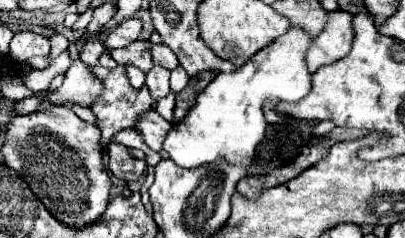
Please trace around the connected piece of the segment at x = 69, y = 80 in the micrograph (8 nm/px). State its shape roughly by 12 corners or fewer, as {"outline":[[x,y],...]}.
{"outline":[[76,61],[64,73],[62,87],[46,91],[54,105],[72,101],[90,107],[102,83],[90,65]]}

